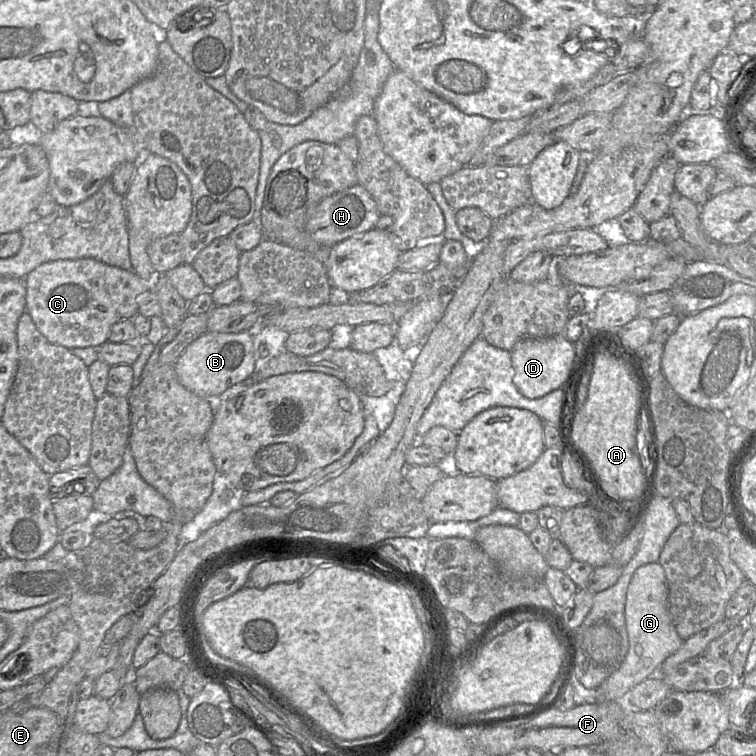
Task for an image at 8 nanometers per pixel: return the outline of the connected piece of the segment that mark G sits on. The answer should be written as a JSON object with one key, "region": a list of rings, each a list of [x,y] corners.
{"region":[[[659,562],[637,568],[628,586],[625,603],[625,622],[628,634],[628,652],[621,666],[591,693],[588,699],[599,702],[623,702],[630,691],[644,680],[656,675],[666,658],[684,643],[678,635],[668,609],[668,583]]]}

